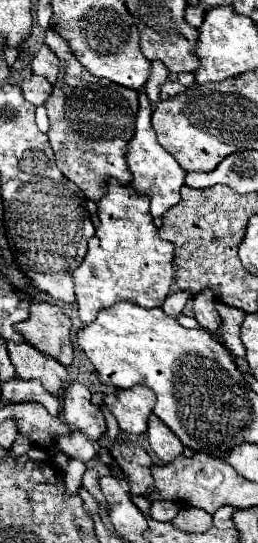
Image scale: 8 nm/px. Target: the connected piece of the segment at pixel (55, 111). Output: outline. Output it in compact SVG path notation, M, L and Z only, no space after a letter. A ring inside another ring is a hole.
M54 29L46 31L46 45L56 53L64 67L64 79L58 79L52 87L52 95L46 101L46 109L50 119L48 139L56 155L56 167L64 173L66 179L74 181L82 193L98 201L104 195L104 181L118 179L128 185L132 181L132 173L126 167L126 145L134 135L134 121L138 113L138 91L120 87L108 79L98 79L90 75L80 61L72 55L68 43L54 33Z

